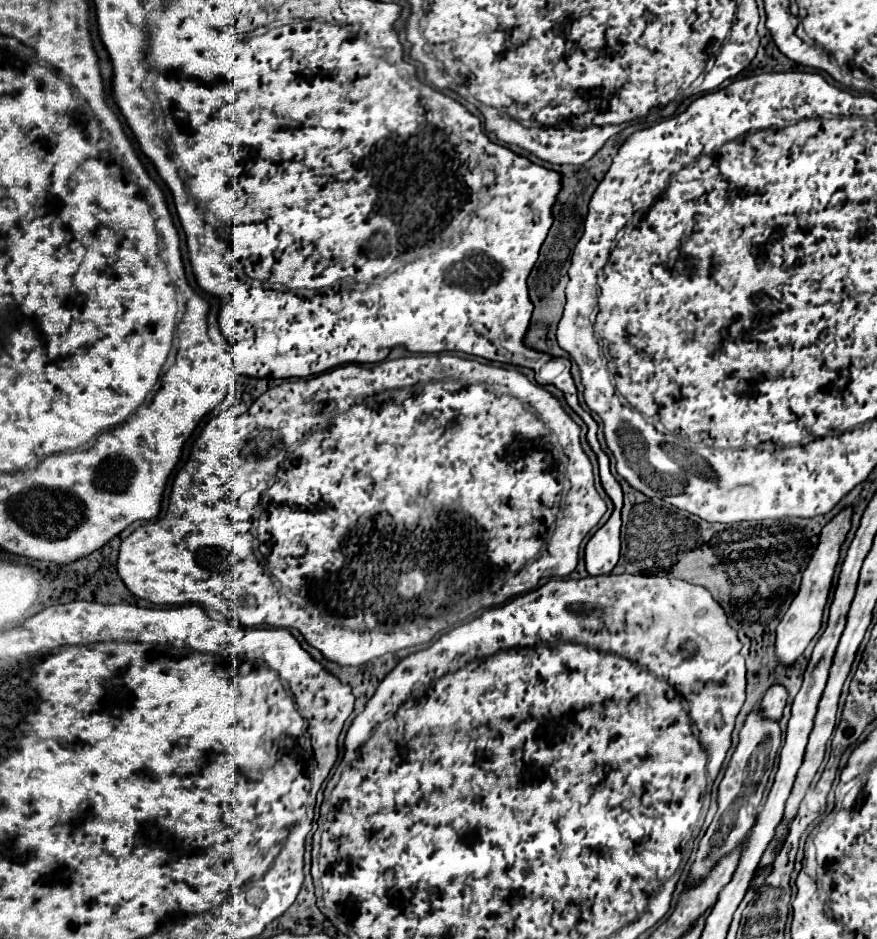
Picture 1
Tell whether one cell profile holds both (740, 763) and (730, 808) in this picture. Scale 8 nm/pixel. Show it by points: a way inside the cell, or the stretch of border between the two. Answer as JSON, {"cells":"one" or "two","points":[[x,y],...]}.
{"cells":"one","points":[[745,798]]}

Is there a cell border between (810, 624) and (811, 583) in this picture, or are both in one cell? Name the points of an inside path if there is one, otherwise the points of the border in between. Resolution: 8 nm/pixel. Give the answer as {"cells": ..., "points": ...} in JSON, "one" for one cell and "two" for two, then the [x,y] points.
{"cells":"one","points":[[804,603]]}

